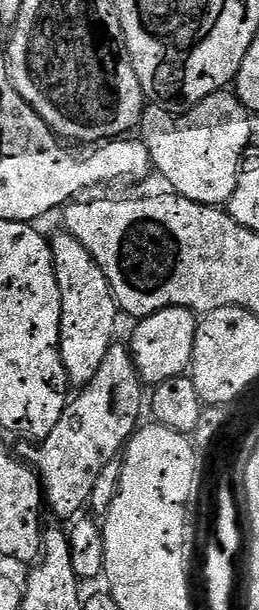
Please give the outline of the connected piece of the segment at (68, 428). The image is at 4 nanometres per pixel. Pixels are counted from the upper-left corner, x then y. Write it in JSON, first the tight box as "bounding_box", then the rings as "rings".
{"bounding_box":[36,342,144,519],"rings":[[[116,342],[108,354],[104,354],[104,362],[100,362],[100,370],[96,370],[92,382],[85,384],[77,393],[78,397],[63,407],[60,418],[52,426],[52,434],[41,441],[36,473],[41,481],[45,507],[50,507],[60,519],[77,517],[77,512],[89,505],[92,486],[96,486],[100,470],[123,455],[126,444],[139,427],[138,415],[142,408],[144,412],[142,391],[144,385],[129,347]]]}

